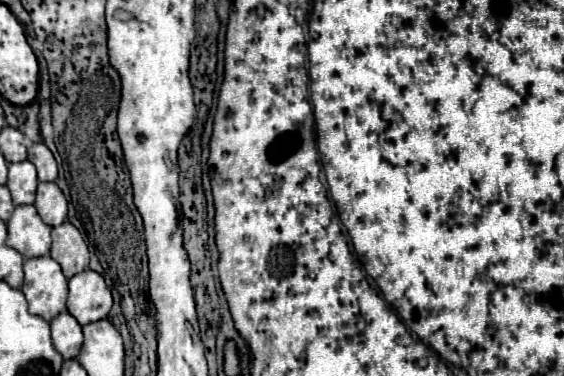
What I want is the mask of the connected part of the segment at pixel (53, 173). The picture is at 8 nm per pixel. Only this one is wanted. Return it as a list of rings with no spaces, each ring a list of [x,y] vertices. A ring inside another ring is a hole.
[[[34,143],[28,149],[28,161],[36,167],[38,181],[56,181],[58,167],[56,167],[52,151],[44,143]]]

